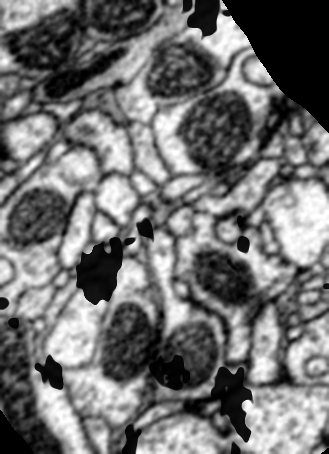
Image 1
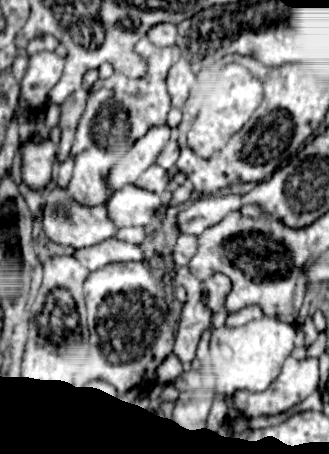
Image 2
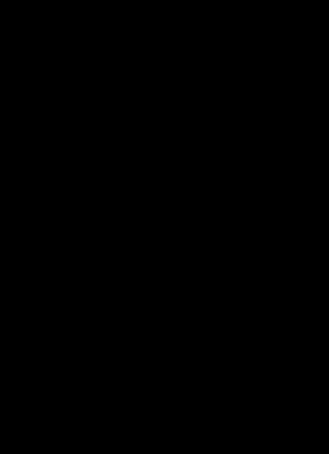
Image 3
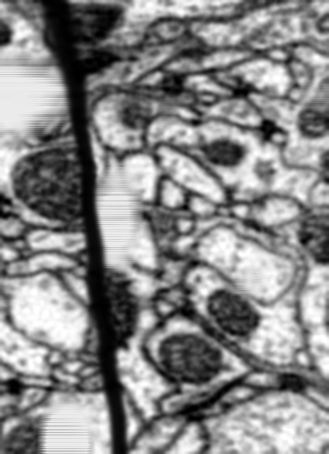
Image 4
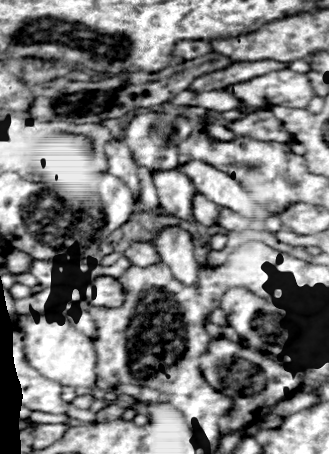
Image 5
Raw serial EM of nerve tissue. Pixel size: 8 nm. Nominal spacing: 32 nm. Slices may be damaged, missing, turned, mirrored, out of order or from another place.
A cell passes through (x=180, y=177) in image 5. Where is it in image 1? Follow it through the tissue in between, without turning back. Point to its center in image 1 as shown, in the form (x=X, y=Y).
(x=116, y=198)

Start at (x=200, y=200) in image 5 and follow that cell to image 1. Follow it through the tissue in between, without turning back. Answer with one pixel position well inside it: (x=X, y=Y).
(x=104, y=231)

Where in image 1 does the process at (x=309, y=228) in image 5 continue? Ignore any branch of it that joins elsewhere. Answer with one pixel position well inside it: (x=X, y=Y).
(x=33, y=304)

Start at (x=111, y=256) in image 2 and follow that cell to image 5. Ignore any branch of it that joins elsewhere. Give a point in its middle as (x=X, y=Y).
(x=121, y=163)

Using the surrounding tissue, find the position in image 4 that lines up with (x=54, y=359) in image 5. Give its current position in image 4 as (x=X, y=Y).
(x=42, y=322)

